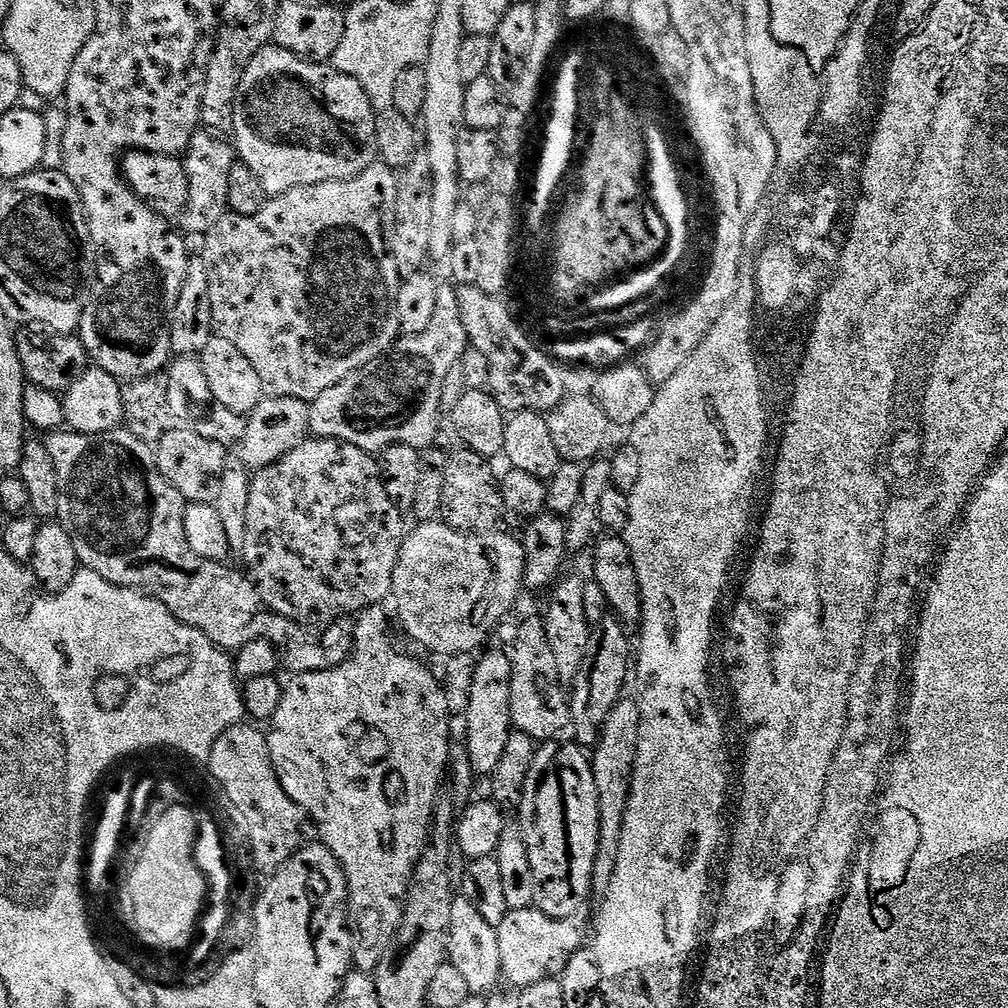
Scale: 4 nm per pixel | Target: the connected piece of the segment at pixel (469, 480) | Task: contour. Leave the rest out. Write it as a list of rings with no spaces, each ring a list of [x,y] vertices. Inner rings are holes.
[[[460,446],[457,452],[448,460],[444,468],[444,485],[440,488],[440,512],[443,523],[457,528],[460,532],[490,532],[497,527],[496,524],[502,520],[503,498],[501,496],[501,485],[498,476],[492,473],[492,468],[485,457],[480,456],[474,450]]]

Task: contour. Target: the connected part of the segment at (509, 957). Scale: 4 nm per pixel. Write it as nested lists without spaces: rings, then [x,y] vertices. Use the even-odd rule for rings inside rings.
[[[534,906],[527,907],[513,907],[496,928],[498,955],[502,958],[500,974],[516,990],[534,986],[534,982],[557,979],[566,962],[570,962],[577,950],[585,947],[587,940],[584,939],[590,936],[590,916],[588,920],[587,911],[570,914],[570,918],[550,918]]]

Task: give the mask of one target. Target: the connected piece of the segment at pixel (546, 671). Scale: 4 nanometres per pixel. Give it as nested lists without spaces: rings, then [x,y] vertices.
[[[543,615],[528,616],[516,628],[516,641],[510,647],[512,677],[510,678],[510,718],[515,731],[537,742],[555,740],[570,724],[570,700],[554,663],[554,650],[546,638]]]

